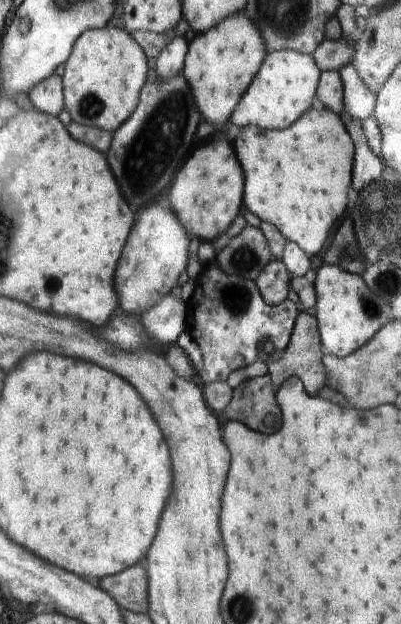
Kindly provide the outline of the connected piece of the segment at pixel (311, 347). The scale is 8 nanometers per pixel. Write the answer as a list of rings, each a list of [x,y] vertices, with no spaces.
[[[299,311],[296,325],[293,327],[292,339],[285,350],[285,354],[274,363],[267,361],[268,371],[274,387],[277,389],[282,386],[288,379],[294,377],[301,379],[305,390],[311,396],[318,395],[318,391],[324,387],[324,365],[322,365],[322,342],[321,335],[318,335],[318,326],[316,318],[310,317],[308,313]]]

